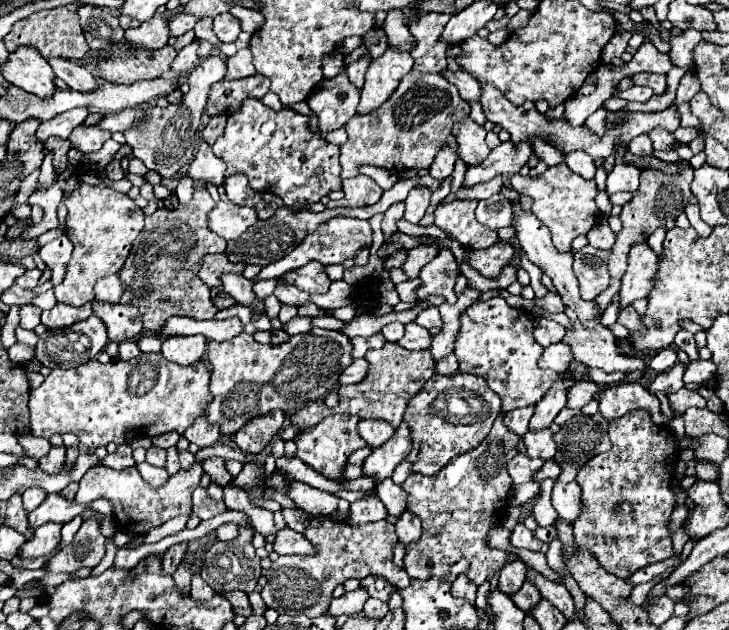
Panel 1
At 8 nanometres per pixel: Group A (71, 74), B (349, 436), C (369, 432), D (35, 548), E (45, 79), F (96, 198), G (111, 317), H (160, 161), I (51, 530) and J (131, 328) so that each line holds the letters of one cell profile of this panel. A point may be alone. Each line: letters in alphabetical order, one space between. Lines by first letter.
A
B
C
D I
E
F
G J
H

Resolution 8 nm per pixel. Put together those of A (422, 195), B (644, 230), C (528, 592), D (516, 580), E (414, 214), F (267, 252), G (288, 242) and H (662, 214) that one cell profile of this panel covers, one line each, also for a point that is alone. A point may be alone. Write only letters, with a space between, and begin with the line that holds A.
A E
B H
C
D
F G

